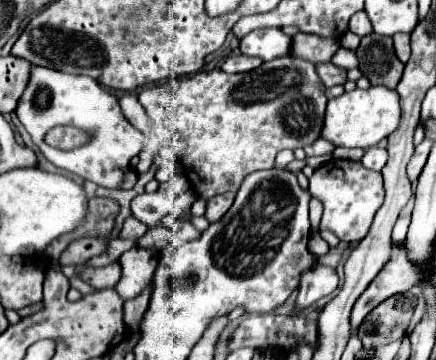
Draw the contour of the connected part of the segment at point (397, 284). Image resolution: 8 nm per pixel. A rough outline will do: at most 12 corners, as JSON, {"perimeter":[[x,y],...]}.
{"perimeter":[[403,248],[355,302],[349,318],[357,332],[363,318],[383,300],[409,292],[419,272]]}

